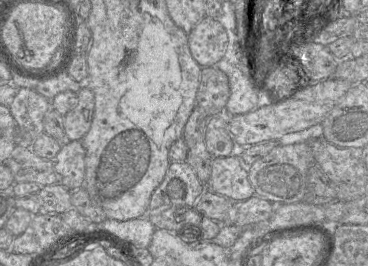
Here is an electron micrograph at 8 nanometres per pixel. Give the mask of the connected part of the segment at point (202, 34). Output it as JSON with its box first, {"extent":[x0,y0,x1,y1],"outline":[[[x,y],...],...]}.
{"extent":[187,16,227,68],"outline":[[[205,16],[187,35],[190,52],[201,68],[224,58],[227,34],[218,20]]]}

